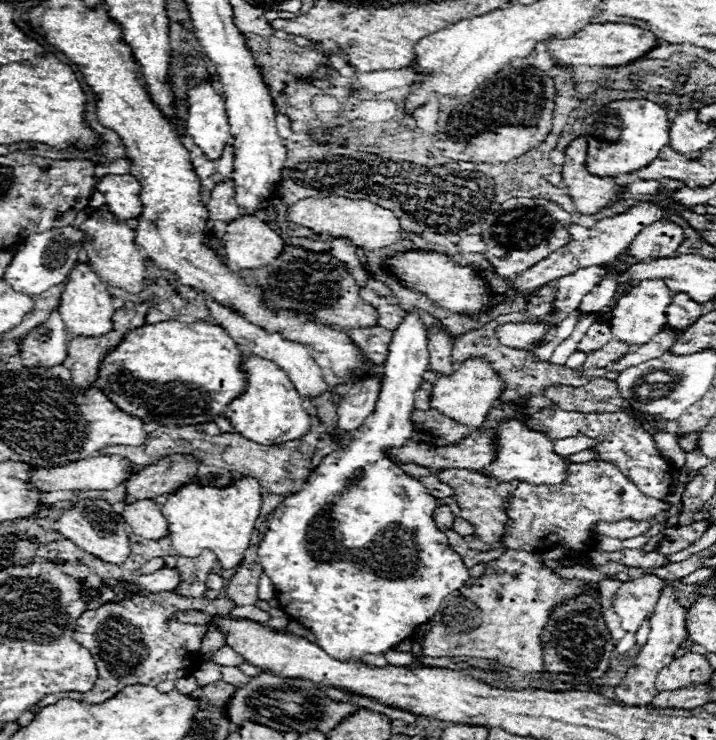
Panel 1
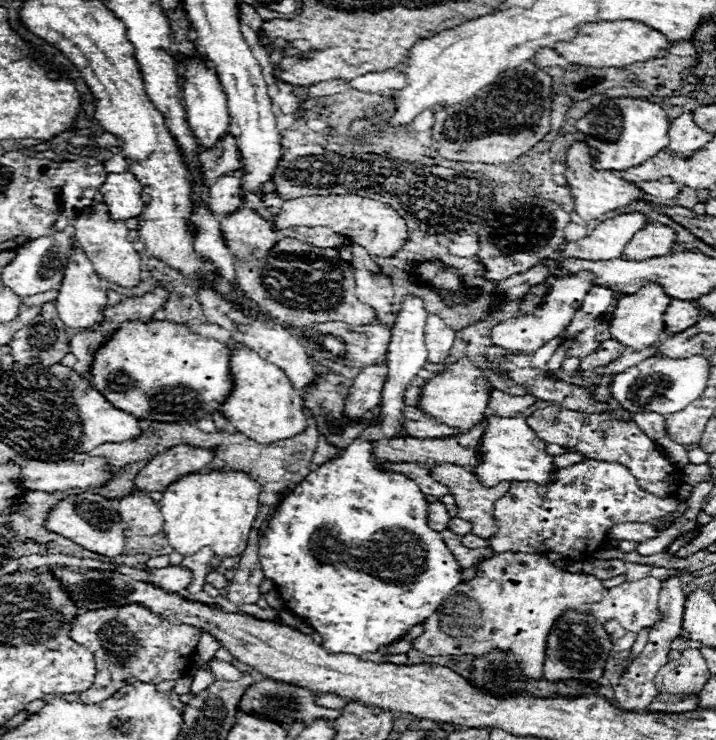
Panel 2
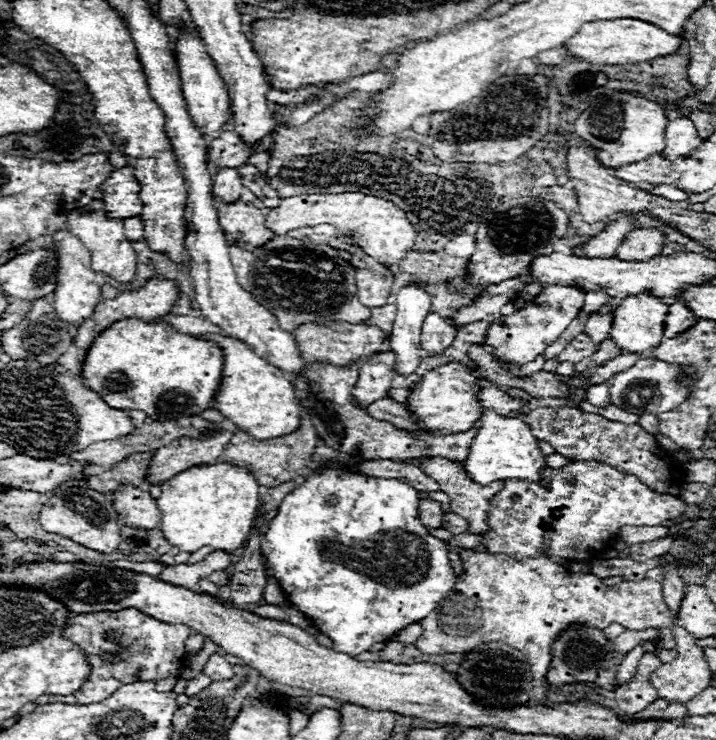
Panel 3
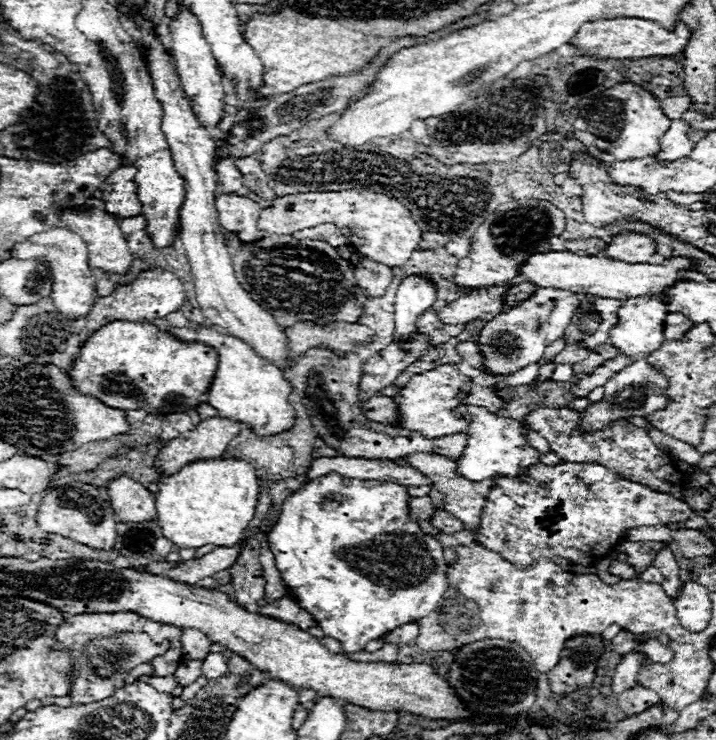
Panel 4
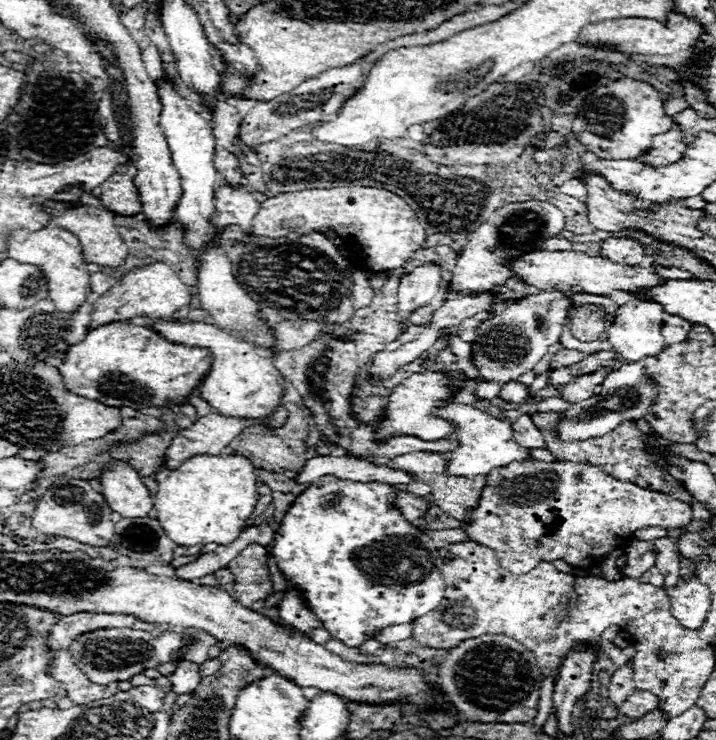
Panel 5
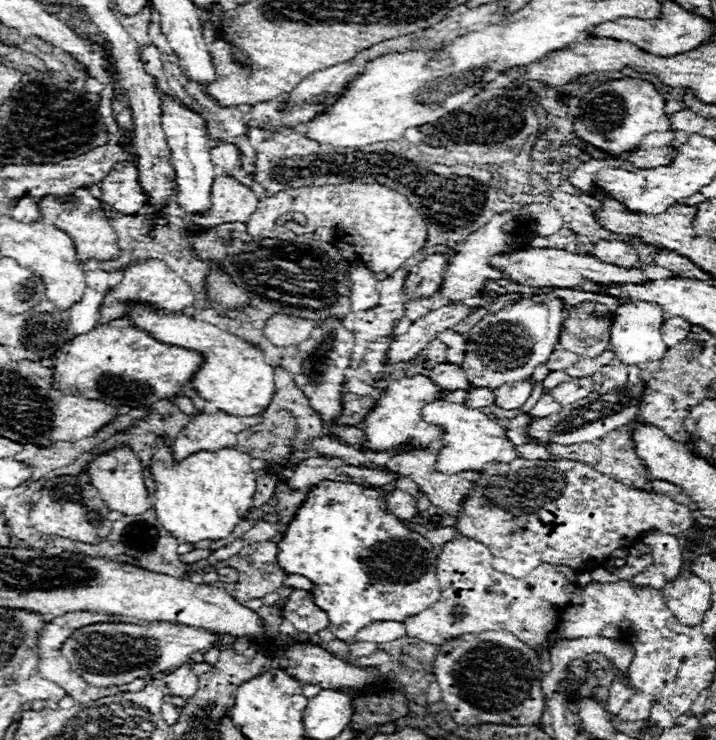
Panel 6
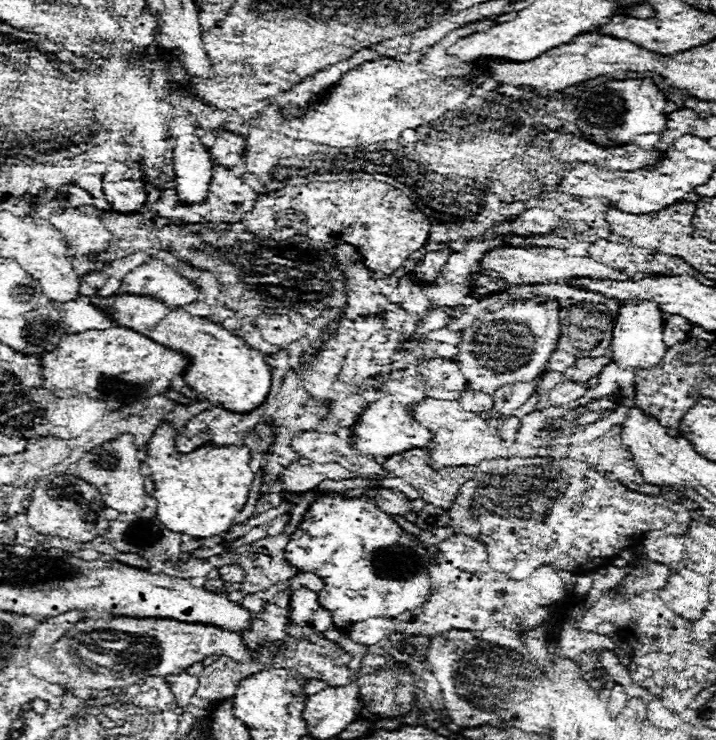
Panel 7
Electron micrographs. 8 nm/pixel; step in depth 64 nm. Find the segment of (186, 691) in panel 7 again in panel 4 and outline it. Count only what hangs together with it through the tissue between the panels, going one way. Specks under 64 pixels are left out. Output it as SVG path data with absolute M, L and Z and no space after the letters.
M184 658L182 664L180 664L180 668L174 674L176 684L182 686L182 688L190 686L192 682L196 682L200 678L200 668L202 668L202 662L200 660L186 660Z

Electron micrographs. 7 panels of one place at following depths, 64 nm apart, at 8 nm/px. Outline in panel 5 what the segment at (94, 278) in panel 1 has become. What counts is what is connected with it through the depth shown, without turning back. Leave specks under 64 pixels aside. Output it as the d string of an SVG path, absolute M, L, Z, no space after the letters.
M44 226L36 232L28 232L24 228L12 230L8 244L6 244L6 256L24 264L32 264L44 272L48 278L48 298L56 304L60 312L74 312L90 292L90 274L84 270L84 258L78 238L62 230L58 226Z

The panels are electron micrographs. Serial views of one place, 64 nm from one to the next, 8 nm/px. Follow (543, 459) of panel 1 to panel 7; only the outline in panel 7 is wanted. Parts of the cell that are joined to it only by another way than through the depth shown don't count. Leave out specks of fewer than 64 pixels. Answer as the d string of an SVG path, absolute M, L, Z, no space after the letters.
M422 400L412 408L412 414L424 428L432 428L432 466L444 468L444 466L460 466L460 464L478 464L484 458L496 458L506 454L498 434L488 426L488 422L476 414L466 412L458 400Z

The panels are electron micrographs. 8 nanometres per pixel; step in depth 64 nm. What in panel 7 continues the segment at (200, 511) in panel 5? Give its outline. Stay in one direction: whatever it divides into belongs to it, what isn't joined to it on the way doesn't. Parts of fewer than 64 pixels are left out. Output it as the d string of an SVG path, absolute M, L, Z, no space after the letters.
M162 424L150 438L150 458L144 460L146 472L154 482L156 520L170 532L188 534L196 538L214 536L226 532L232 518L242 510L248 486L254 478L250 468L252 452L244 446L224 444L196 444L192 452L180 452L176 436L180 428Z

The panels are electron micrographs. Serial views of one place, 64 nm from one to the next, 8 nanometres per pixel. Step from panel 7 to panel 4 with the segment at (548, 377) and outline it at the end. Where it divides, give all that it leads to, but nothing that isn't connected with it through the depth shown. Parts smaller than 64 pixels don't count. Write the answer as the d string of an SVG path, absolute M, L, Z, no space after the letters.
M556 364L556 370L552 374L554 382L570 382L572 378L574 378L572 366L568 366L568 364Z

